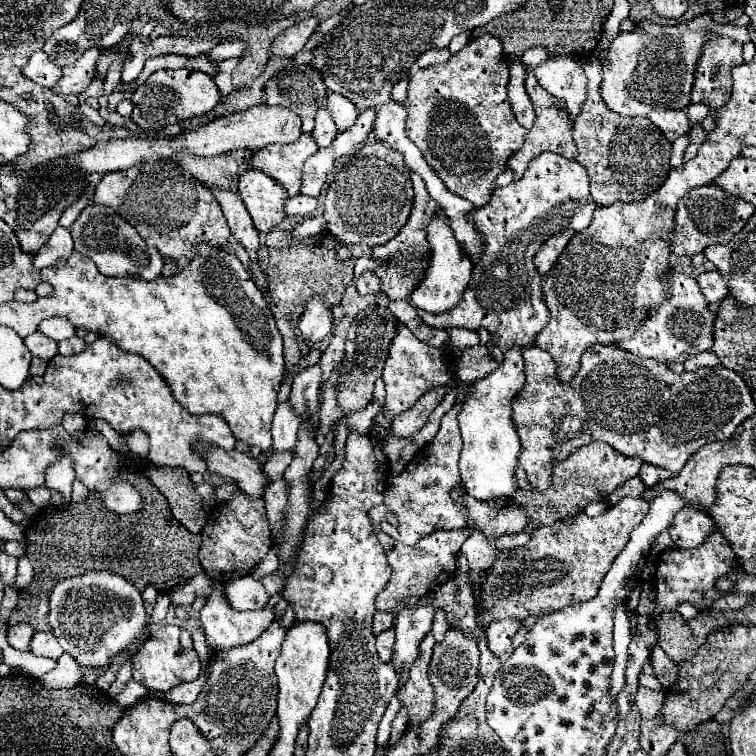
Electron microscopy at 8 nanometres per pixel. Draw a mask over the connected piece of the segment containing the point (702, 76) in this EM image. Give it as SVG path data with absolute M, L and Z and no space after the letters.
M710 34L708 42L702 46L702 52L700 52L696 70L694 70L694 86L692 86L692 92L690 92L690 102L692 104L702 102L712 110L722 108L730 100L730 94L732 94L730 70L734 66L740 66L742 62L744 62L744 58L742 58L742 44L740 42L726 38L726 36Z

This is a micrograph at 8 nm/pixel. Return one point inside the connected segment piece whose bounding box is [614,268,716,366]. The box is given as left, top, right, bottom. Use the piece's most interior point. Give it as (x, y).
(682, 326)

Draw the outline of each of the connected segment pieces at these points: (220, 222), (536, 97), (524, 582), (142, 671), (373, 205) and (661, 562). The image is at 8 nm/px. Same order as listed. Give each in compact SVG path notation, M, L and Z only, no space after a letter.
M156 160L128 170L108 172L96 186L94 202L106 204L124 216L144 242L156 246L164 264L174 262L176 272L186 268L194 258L198 244L206 242L214 248L224 248L230 240L230 228L212 192L172 160Z
M528 74L526 90L528 90L528 96L532 100L532 106L534 106L534 112L536 112L536 120L534 120L532 130L526 134L524 146L518 152L514 152L510 156L510 160L508 160L508 166L514 172L514 180L520 180L522 174L526 172L528 164L542 152L554 152L554 154L560 154L560 156L564 156L567 159L574 159L574 156L578 155L573 139L573 125L570 124L566 104L552 96L552 94L548 94L544 88L540 88L540 84L536 82L534 74Z
M622 498L596 518L588 518L580 512L572 524L556 522L554 528L544 526L534 530L522 548L500 550L500 560L482 582L480 614L484 622L546 616L560 610L560 606L592 600L614 558L630 540L632 528L646 516L648 506L650 504L642 498Z
M157 623L150 626L150 638L142 644L138 654L132 658L132 678L148 690L172 690L182 682L192 682L200 674L200 660L194 650L184 650L176 638L180 628L172 624Z
M382 142L362 146L336 174L324 200L324 218L328 232L346 244L386 244L406 224L412 210L414 190L410 170L400 154L394 154Z
M720 530L708 534L698 548L672 548L662 552L656 564L656 574L652 578L652 584L656 588L654 616L660 616L664 612L676 612L682 602L692 602L692 606L696 606L698 610L708 610L720 596L724 596L716 588L718 578L728 578L734 568L740 568L738 558L730 548L728 540L720 534Z

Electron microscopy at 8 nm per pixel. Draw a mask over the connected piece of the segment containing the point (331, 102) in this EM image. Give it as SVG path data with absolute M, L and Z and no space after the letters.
M328 92L328 104L326 104L338 132L344 132L348 130L356 118L358 118L358 110L356 106L348 100L348 98L342 98L340 94L334 94L334 92Z

